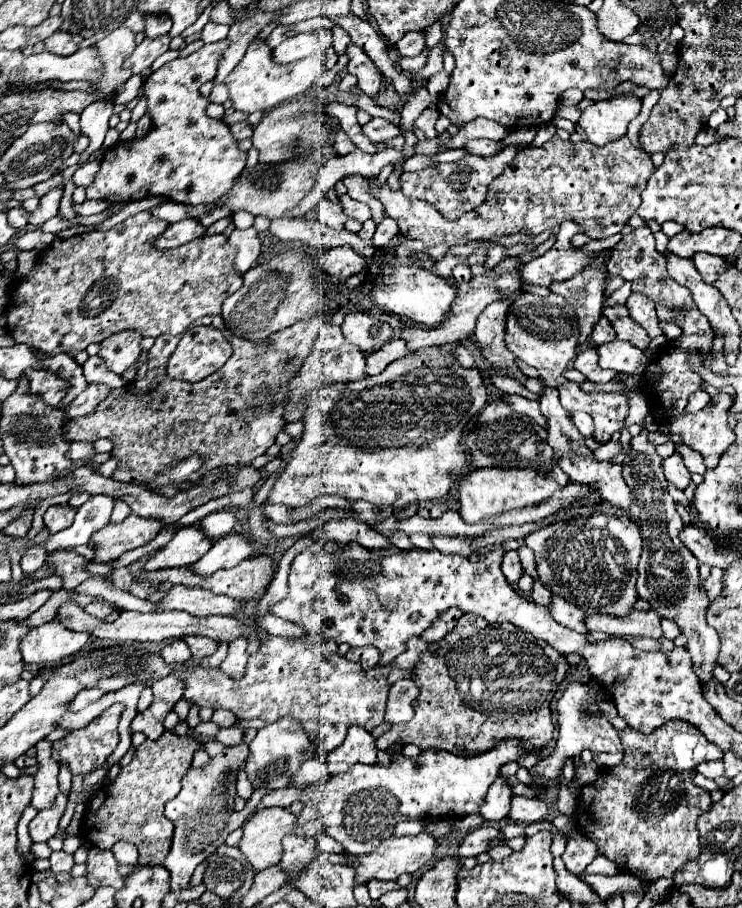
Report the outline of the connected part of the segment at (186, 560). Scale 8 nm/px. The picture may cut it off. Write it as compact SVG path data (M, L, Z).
M183 527L173 533L171 541L161 547L153 557L147 559L143 565L145 571L155 569L171 569L171 567L185 567L201 559L211 547L211 539L199 527Z

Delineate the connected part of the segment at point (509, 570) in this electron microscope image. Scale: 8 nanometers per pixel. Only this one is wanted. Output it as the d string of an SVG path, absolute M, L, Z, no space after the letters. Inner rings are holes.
M507 551L505 553L501 569L503 569L503 573L505 573L509 583L517 583L519 581L519 577L521 577L521 561L519 561L517 551Z

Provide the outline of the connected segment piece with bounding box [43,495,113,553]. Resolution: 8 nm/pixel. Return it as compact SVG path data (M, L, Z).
M109 495L89 497L89 501L77 509L71 527L59 533L49 533L49 537L43 541L45 551L53 553L57 549L73 549L85 545L95 531L99 531L109 523L111 511L113 511L113 499L109 499Z

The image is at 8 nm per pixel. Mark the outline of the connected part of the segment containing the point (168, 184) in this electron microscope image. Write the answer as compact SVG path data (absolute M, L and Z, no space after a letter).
M227 39L203 45L199 51L191 53L185 59L175 59L161 69L153 71L151 77L143 81L143 95L147 97L147 113L153 119L153 127L143 139L133 139L127 143L115 143L111 149L107 149L101 169L95 175L95 181L85 189L87 199L107 199L111 203L129 203L153 195L163 195L175 203L189 203L189 205L211 205L219 197L223 197L241 171L245 169L245 153L237 147L237 141L231 137L229 127L223 120L207 117L205 109L211 103L209 97L203 97L199 93L199 87L207 81L215 79L217 63L221 61L221 55L225 53L225 47L229 47Z

